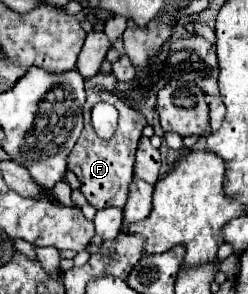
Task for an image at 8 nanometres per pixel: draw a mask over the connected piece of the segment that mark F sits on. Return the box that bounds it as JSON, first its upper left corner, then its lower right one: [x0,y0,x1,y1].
[68,74,146,210]

